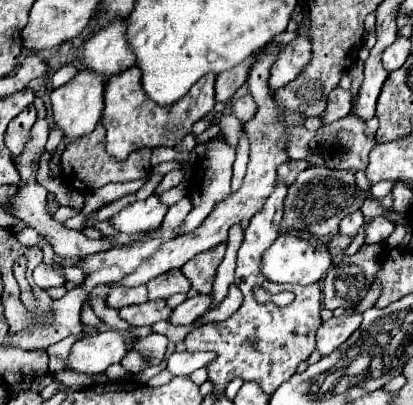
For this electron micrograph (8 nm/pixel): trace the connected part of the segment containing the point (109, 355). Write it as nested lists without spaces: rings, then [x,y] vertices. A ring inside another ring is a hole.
[[[117,330],[99,332],[91,338],[81,338],[73,344],[69,352],[69,366],[83,374],[105,372],[111,364],[121,362],[129,352],[127,338]]]

